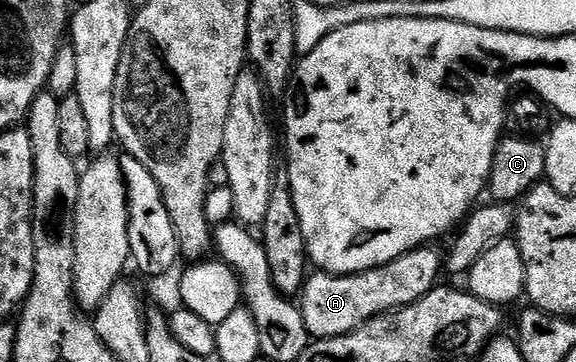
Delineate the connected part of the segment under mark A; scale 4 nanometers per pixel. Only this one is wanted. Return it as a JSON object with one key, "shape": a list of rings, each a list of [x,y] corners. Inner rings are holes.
{"shape":[[[433,245],[416,247],[382,267],[372,267],[370,271],[360,271],[354,275],[330,275],[323,270],[313,273],[317,275],[310,274],[299,292],[303,325],[307,325],[310,336],[326,339],[346,335],[371,317],[422,299],[428,291],[438,286],[440,279],[437,278],[443,275],[443,255],[435,248]]]}

